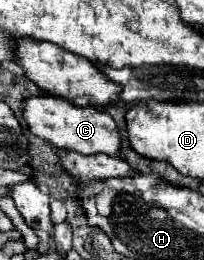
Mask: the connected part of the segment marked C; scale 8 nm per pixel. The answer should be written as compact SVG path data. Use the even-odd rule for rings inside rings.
M34 96L26 100L24 120L30 132L42 140L48 140L60 150L72 150L78 154L108 154L120 156L122 150L122 134L114 122L114 118L96 108L78 108L64 98L56 96Z

